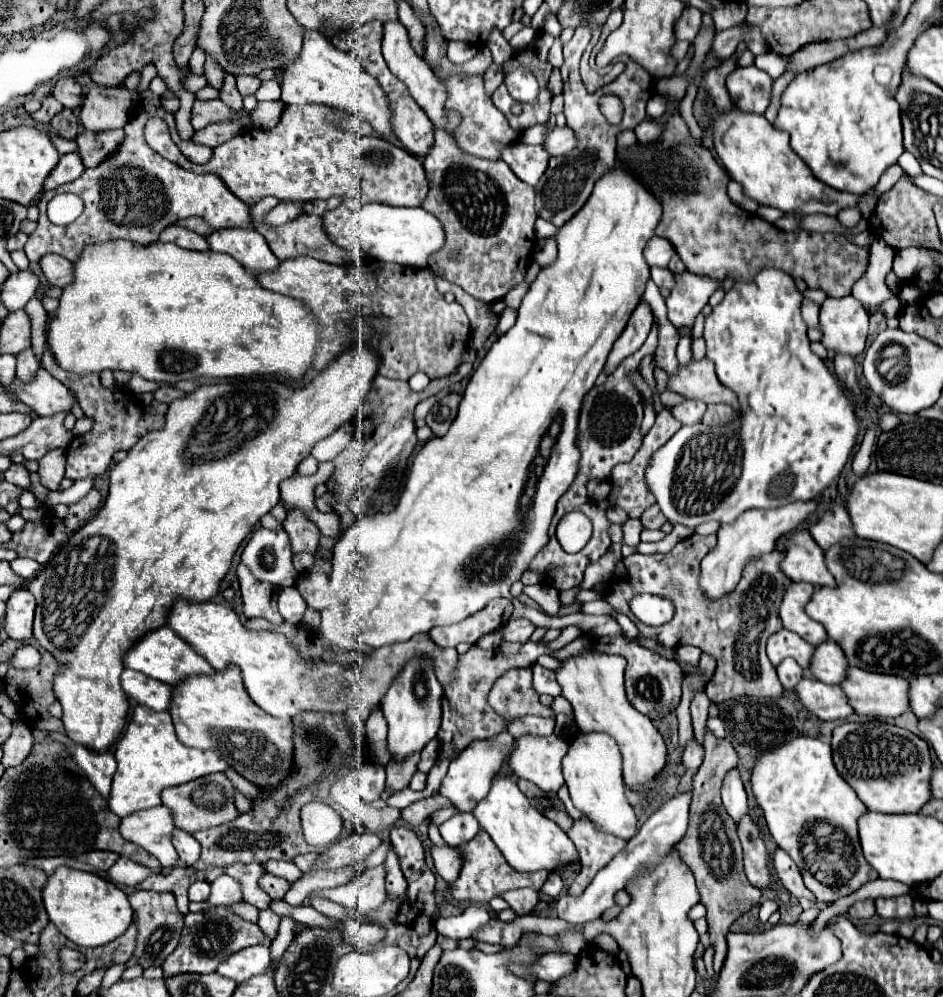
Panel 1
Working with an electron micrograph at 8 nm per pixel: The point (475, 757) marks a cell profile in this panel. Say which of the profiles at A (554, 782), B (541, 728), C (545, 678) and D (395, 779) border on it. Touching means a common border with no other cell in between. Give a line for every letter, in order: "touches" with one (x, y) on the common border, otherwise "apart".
A: touches (510, 751)
B: touches (510, 733)
C: apart
D: apart

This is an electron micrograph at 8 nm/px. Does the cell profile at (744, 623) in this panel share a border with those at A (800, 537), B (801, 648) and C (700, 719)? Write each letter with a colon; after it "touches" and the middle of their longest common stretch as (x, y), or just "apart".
A: touches (780, 567)
B: touches (766, 651)
C: touches (707, 696)

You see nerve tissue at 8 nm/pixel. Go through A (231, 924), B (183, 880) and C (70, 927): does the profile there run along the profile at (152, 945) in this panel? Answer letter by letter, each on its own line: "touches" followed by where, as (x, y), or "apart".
A: touches (178, 941)
B: touches (161, 892)
C: touches (130, 905)

